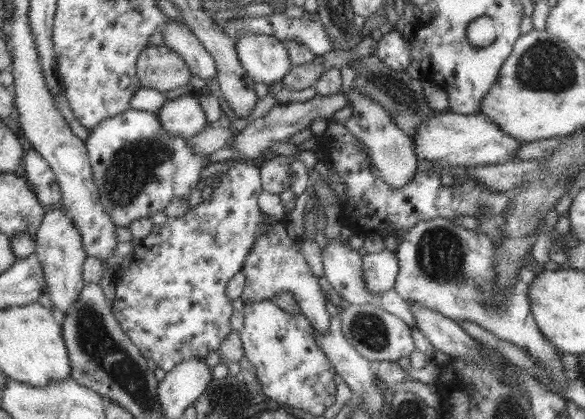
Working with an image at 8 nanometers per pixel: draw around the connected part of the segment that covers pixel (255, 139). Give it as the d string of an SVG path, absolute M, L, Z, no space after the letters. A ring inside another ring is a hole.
M342 91L328 96L317 94L306 103L290 102L286 105L277 103L266 116L255 119L253 123L244 127L242 131L234 131L232 136L235 137L235 140L228 142L232 143L232 148L238 150L243 158L257 158L266 151L267 147L270 147L272 142L284 142L284 139L288 139L296 133L300 135L301 132L309 128L318 128L318 120L323 123L327 122L336 111L344 109L346 105L348 105L348 98L342 94Z

